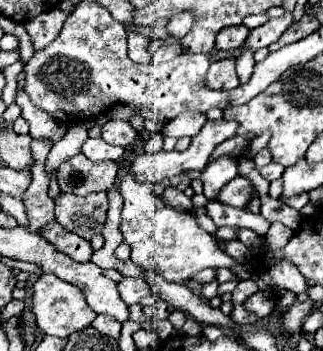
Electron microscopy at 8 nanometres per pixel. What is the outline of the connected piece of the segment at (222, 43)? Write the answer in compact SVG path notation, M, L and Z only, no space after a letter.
M236 26L236 28L224 28L216 36L216 48L220 50L236 50L244 44L244 38L248 36L246 26Z

